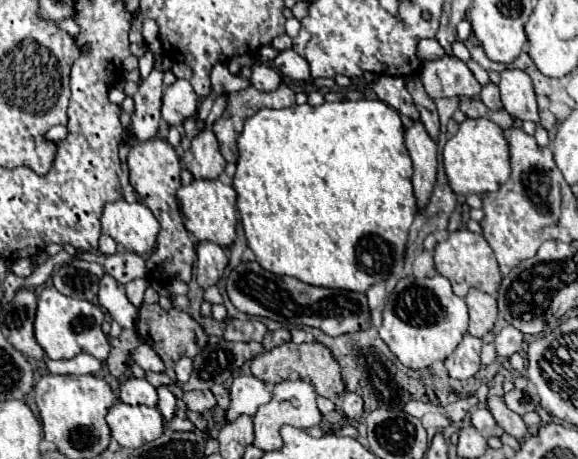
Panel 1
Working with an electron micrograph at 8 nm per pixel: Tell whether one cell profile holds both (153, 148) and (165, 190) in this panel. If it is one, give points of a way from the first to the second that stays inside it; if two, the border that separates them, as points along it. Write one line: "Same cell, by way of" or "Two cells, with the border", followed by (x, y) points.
Same cell, by way of (154, 179), (160, 189)

